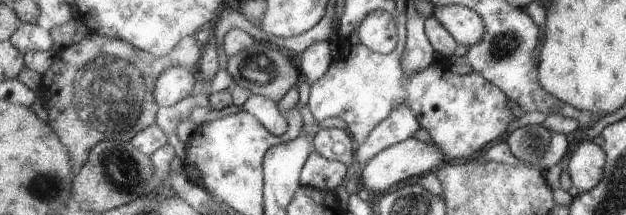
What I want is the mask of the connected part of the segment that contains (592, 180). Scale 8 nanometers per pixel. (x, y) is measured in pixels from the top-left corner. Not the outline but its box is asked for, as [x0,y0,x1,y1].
[565,138,607,191]

